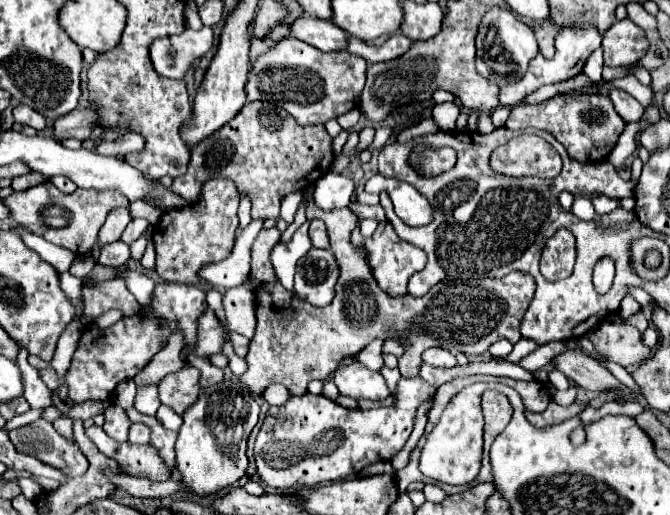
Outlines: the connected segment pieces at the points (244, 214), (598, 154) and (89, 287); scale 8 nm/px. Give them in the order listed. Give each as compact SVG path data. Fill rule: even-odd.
M240 196L240 210L238 210L238 218L240 218L240 228L246 228L248 224L250 224L250 220L252 220L252 216L250 216L250 200L248 200L248 196Z
M564 94L554 96L540 104L518 104L512 108L512 114L506 122L508 128L538 128L548 130L568 152L572 158L580 162L588 160L604 160L610 150L616 146L618 136L622 134L626 122L616 114L614 104L608 96L602 94Z
M115 278L104 282L82 284L82 318L96 320L100 314L111 309L118 309L124 316L132 316L141 310L136 298L128 292L125 282ZM130 306L136 306L130 310Z

